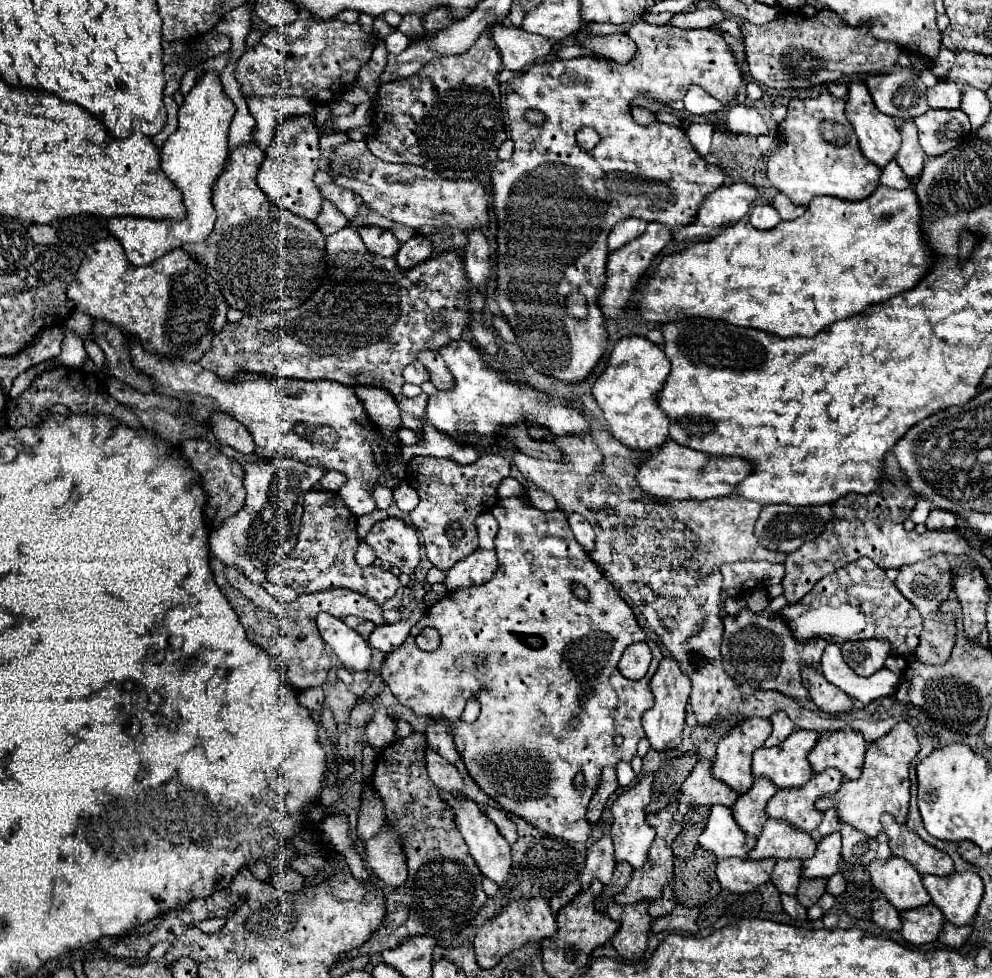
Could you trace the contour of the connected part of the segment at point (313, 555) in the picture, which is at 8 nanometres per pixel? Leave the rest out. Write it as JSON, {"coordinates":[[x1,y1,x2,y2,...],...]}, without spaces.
{"coordinates":[[311,489,305,495,303,523,301,523,295,551,291,551,291,555,285,561,269,567,267,581,277,585,289,585,297,591,297,595,343,587,367,595,377,605,383,605,387,599,395,595,399,587,399,579,389,571,381,571,379,567,373,565,359,567,355,563,355,553,357,553,355,525,357,525,357,517,345,507,343,499,337,493]]}

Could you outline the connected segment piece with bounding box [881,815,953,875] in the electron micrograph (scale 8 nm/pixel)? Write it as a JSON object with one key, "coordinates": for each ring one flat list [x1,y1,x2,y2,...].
{"coordinates":[[883,815,881,825,883,825,883,831,889,835,891,853,907,859,921,875,925,873,951,875,953,873,953,861,947,853,925,843,915,831,907,829,907,825,897,823,893,815]]}

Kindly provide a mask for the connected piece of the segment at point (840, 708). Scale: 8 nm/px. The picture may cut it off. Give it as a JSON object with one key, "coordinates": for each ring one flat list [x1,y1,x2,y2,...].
{"coordinates":[[805,667,803,673,801,673,801,677,803,677,803,683,805,683,807,691,809,691,811,701,813,701,819,709,835,715,835,713,845,713,845,711,849,711,849,709,853,707,851,697,845,695,841,689,833,687,833,685,821,675,819,669,811,669,811,667,807,669,807,667]]}

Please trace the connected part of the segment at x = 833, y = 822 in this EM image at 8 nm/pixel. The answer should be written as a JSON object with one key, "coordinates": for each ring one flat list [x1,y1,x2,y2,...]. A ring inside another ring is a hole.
{"coordinates":[[827,809,825,811,825,815,823,815,823,821,821,821,821,825,811,833,811,837,819,843,825,835,829,835,829,833,835,833,835,831,839,831,839,819,837,819,837,811,835,809]]}

